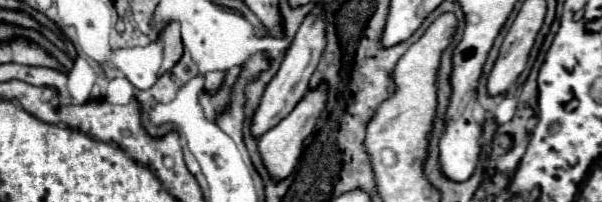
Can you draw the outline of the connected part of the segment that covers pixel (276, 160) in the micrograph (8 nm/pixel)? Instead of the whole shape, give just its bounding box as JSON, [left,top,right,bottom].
[258,87,326,181]

